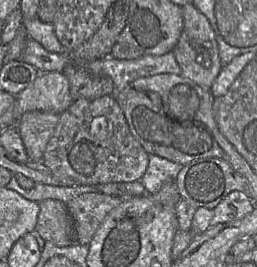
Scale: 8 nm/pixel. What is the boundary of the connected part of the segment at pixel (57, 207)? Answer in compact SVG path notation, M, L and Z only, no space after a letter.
M47 199L39 202L35 230L48 242L59 247L76 244L73 220L65 203L59 200Z

